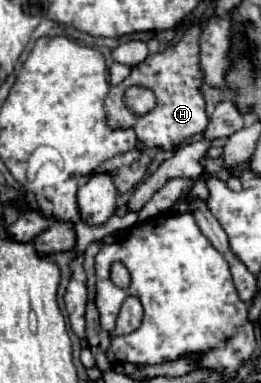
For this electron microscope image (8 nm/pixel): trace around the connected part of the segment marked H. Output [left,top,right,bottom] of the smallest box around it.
[106,24,208,150]

